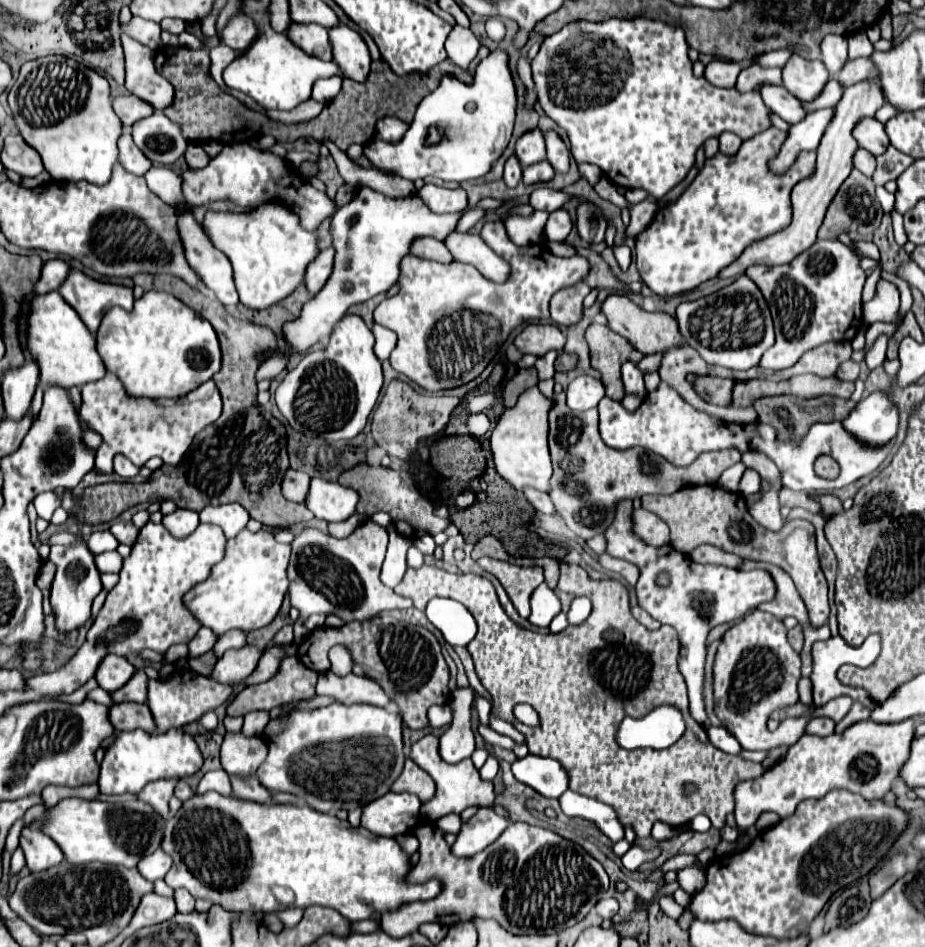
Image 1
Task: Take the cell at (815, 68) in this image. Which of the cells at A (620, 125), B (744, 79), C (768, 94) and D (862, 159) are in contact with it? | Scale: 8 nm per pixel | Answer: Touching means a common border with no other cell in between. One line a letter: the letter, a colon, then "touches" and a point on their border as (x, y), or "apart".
A: apart
B: touches (781, 76)
C: touches (790, 92)
D: apart

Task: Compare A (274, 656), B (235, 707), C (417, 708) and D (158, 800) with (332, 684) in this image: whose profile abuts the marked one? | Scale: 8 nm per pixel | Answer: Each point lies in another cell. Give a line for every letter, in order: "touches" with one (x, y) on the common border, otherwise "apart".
A: apart
B: touches (316, 683)
C: touches (376, 683)
D: apart

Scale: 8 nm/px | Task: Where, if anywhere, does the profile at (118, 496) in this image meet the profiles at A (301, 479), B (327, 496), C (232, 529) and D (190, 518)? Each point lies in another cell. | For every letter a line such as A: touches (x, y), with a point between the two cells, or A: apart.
A: touches (282, 492)
B: touches (309, 509)
C: touches (228, 503)
D: touches (188, 509)

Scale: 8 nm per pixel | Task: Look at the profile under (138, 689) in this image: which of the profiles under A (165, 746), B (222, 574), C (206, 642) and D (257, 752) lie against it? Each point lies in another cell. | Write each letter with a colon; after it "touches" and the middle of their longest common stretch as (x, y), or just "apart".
A: apart
B: apart
C: apart
D: apart

